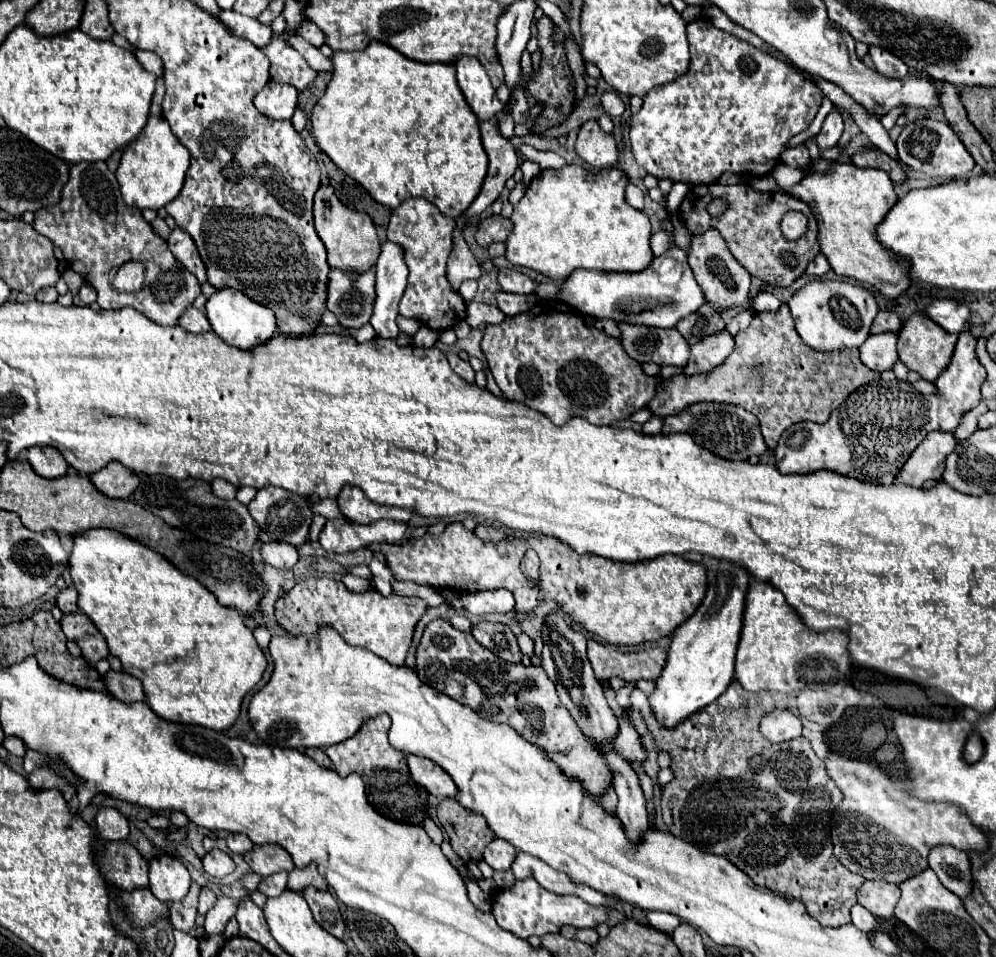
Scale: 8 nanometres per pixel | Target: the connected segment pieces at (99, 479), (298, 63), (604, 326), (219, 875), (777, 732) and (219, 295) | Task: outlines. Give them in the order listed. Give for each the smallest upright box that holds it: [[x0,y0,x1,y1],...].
[[90,461,138,499],[262,35,316,91],[595,319,620,338],[202,849,235,879],[760,709,802,743],[206,289,276,349]]

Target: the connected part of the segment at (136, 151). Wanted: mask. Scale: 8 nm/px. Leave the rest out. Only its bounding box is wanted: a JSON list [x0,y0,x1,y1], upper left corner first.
[116,115,188,209]

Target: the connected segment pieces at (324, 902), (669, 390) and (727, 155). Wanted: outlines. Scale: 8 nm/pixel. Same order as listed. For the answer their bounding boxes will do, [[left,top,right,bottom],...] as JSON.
[[302,887,346,939],[648,303,880,451],[630,17,824,187]]

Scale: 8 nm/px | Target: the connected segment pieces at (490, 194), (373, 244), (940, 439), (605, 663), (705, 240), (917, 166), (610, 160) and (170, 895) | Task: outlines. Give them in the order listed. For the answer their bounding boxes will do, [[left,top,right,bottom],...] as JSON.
[[456,121,518,231],[314,185,380,273],[896,431,956,487],[588,641,666,681],[688,227,750,309],[896,119,976,181],[576,121,618,169],[150,855,190,901]]

